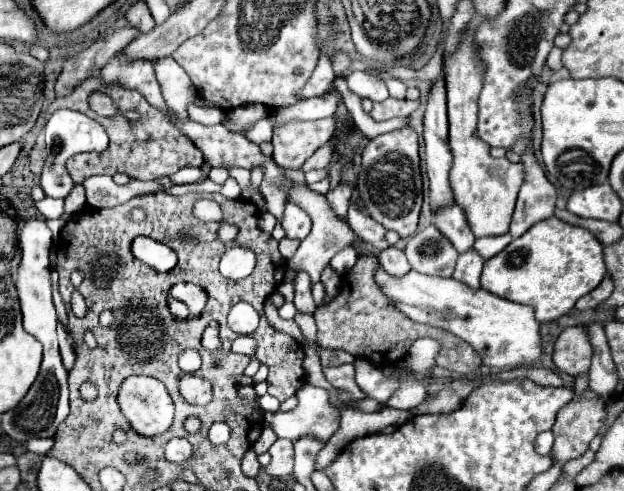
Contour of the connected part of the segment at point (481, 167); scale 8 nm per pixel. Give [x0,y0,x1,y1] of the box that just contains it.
[444,26,524,238]

